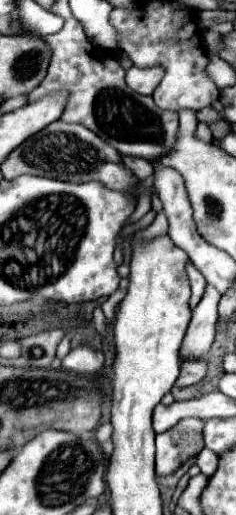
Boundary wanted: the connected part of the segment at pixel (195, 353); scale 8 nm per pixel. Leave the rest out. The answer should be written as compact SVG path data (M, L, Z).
M208 285L202 301L194 307L194 315L190 321L190 327L186 331L184 343L180 347L180 363L186 359L204 359L216 333L216 321L218 321L218 301L220 293Z

